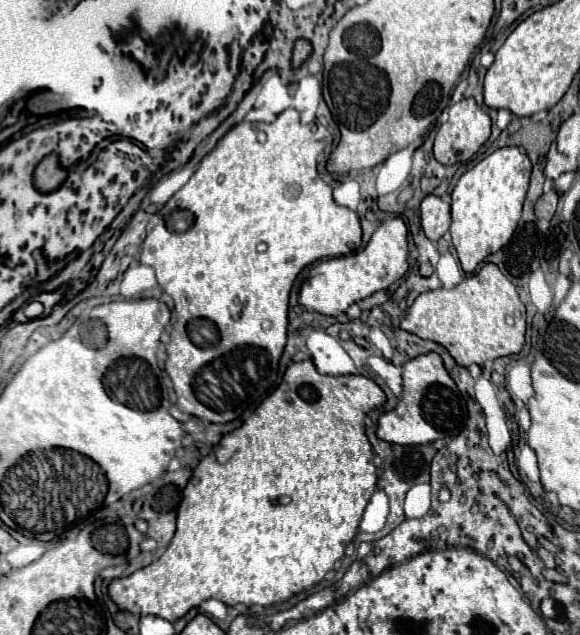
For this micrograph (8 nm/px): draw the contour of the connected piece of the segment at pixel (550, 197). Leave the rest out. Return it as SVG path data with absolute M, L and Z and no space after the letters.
M554 191L544 193L536 202L536 218L538 219L552 219L556 213L558 205L558 195Z

